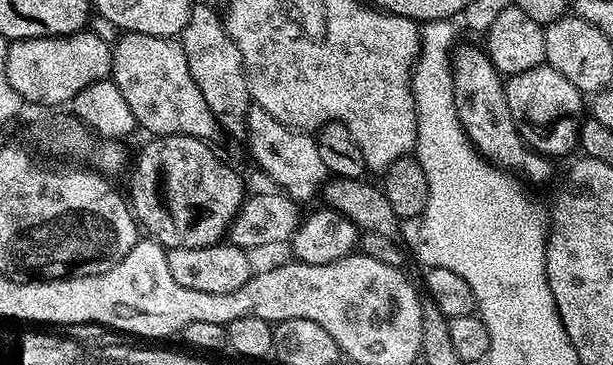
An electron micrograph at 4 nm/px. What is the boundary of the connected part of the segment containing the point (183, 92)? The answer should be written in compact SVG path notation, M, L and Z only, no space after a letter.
M125 32L111 49L111 81L123 92L123 100L127 100L127 108L131 108L142 131L145 129L149 136L190 134L206 140L219 134L217 117L207 108L207 100L203 100L199 84L195 84L195 76L187 68L187 56L177 38Z

